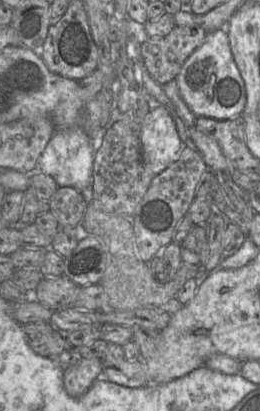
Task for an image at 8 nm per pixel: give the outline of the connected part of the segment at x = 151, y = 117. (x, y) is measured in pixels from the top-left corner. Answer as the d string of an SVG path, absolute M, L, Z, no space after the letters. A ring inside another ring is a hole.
M153 104L140 131L143 164L153 176L165 170L184 146L175 122L163 105Z

